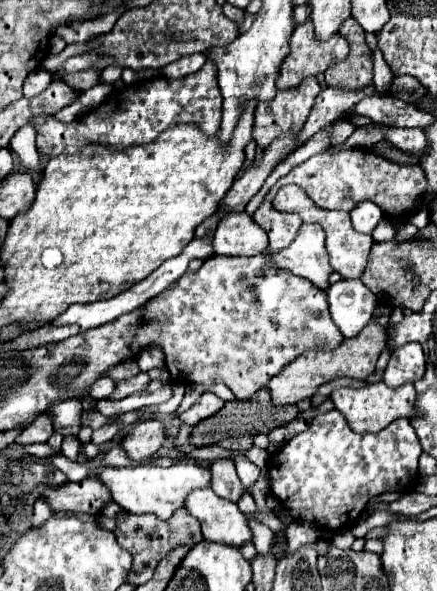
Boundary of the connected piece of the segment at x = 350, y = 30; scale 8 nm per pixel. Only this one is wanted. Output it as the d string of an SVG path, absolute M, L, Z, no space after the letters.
M350 18L344 22L340 34L348 40L350 54L346 60L338 62L338 66L332 66L324 72L326 84L344 90L360 90L372 86L372 52L364 40L364 30L360 30L360 26Z

